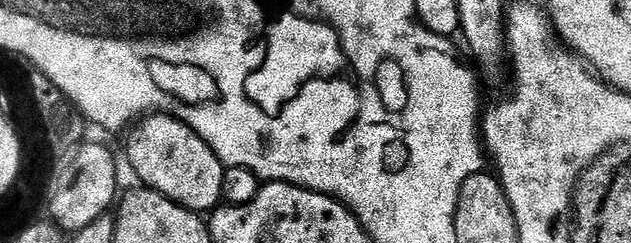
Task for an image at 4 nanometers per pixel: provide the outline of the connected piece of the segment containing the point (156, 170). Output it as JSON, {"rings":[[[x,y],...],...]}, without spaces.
{"rings":[[[153,112],[139,119],[128,136],[128,158],[132,161],[137,176],[144,181],[141,183],[147,189],[156,190],[162,196],[174,200],[178,205],[197,212],[211,212],[221,205],[224,197],[226,167],[220,161],[220,157],[206,144],[206,140],[199,138],[186,123],[171,114]]]}

